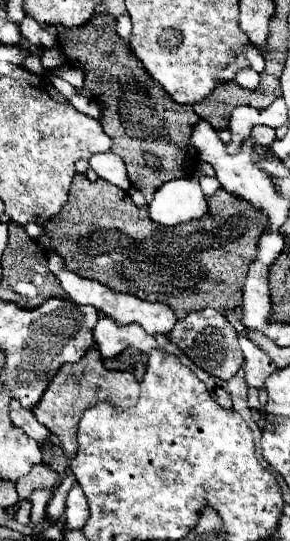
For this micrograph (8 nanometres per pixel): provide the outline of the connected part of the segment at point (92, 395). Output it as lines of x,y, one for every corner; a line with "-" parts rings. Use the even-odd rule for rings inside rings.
91,348
85,354
85,358
81,358
77,364
65,364
59,368
59,372
53,376
53,382
47,386
45,394
35,406
33,414
43,426
47,426
61,440
63,454
71,460
73,454
77,452
77,426
81,414
101,400
109,400
117,408
125,410
139,400
139,382
131,372
105,370
101,364
99,350

